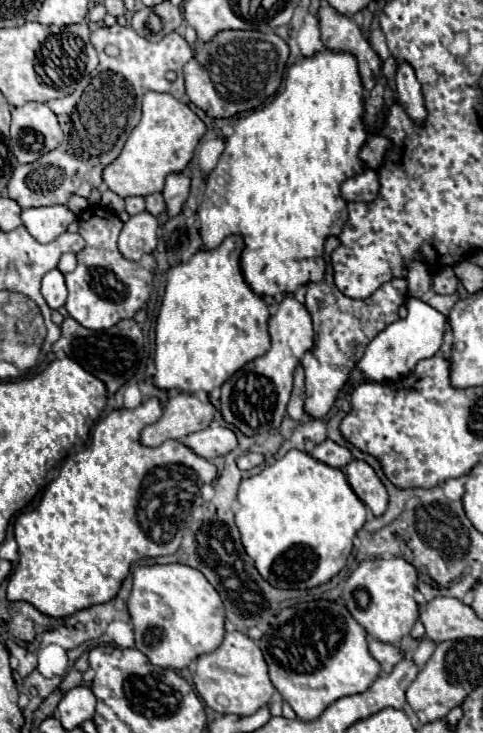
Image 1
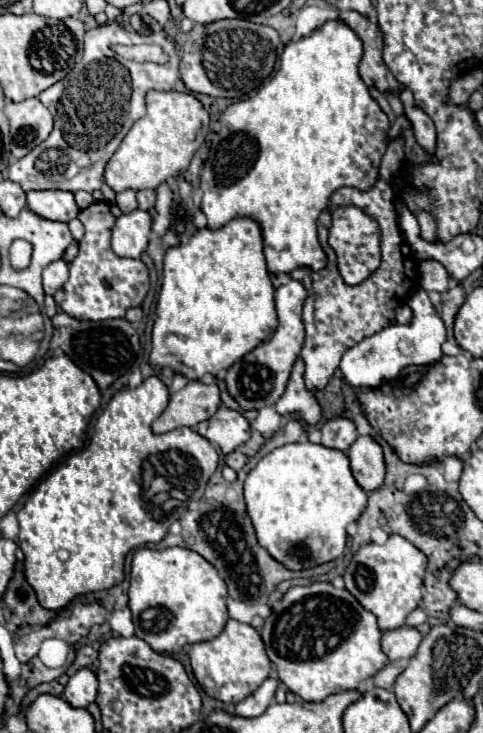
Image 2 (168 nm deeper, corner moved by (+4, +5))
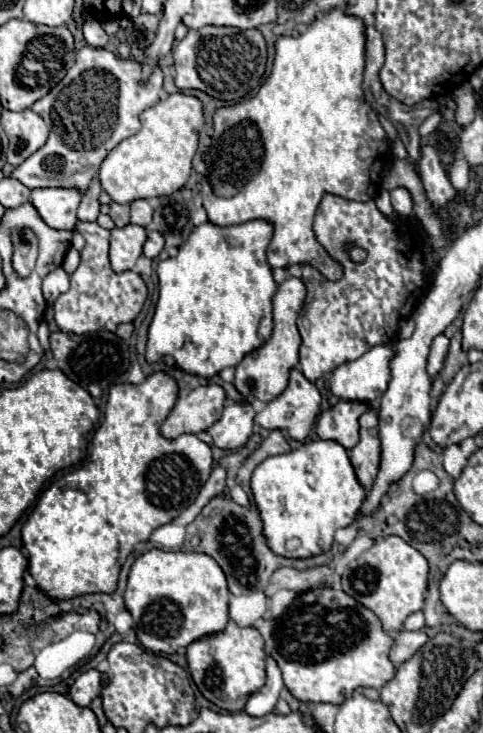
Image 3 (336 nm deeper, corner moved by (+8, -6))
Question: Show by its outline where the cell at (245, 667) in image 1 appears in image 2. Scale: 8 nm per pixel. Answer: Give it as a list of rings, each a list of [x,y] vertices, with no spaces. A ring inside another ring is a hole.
[[[229,620],[225,630],[207,642],[197,642],[189,650],[193,674],[201,688],[211,696],[225,704],[237,704],[245,696],[253,694],[261,682],[269,676],[269,658],[265,654],[263,640],[259,632],[243,622]]]

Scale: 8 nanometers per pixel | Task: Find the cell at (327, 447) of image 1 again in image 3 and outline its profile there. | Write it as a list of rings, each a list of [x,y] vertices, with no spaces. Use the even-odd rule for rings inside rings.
[[[341,401],[329,411],[321,413],[317,419],[317,435],[323,441],[337,441],[345,449],[353,449],[359,441],[359,415],[367,409],[365,403]]]

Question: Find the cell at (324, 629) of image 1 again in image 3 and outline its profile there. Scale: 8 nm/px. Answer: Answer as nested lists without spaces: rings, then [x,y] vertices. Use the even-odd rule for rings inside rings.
[[[307,591],[293,601],[273,631],[269,655],[277,661],[285,687],[301,703],[341,705],[357,687],[381,689],[395,677],[395,667],[387,653],[391,637],[381,629],[381,621],[345,591]]]

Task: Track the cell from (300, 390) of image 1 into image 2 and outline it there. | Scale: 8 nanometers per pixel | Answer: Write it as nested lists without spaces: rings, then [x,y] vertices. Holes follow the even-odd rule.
[[[299,358],[295,362],[295,366],[293,366],[293,372],[291,372],[291,378],[289,378],[289,384],[287,384],[287,390],[277,400],[275,410],[279,414],[283,414],[283,416],[285,414],[299,414],[301,420],[307,426],[315,426],[315,424],[321,422],[323,414],[321,414],[321,406],[319,406],[315,394],[303,382],[303,372],[305,372],[305,364]]]

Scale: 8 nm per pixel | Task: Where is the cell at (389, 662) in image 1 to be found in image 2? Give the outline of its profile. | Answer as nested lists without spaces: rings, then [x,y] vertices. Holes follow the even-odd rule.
[[[401,626],[397,630],[383,632],[381,646],[383,646],[383,652],[389,656],[389,660],[411,658],[417,652],[421,640],[423,640],[423,636],[417,628]]]

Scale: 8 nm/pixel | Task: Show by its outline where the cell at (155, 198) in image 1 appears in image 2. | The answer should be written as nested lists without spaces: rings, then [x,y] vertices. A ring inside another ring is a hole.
[[[139,190],[137,192],[137,202],[139,202],[141,210],[153,210],[155,200],[157,200],[155,190]]]

